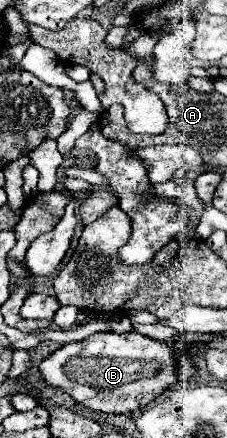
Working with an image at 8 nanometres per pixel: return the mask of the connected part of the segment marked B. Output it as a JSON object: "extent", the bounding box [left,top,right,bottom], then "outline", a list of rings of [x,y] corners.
{"extent":[41,333,179,413],"outline":[[[95,333],[89,341],[67,343],[41,361],[41,375],[51,387],[67,391],[77,403],[103,413],[131,413],[147,407],[167,387],[179,379],[179,359],[175,349],[163,341],[129,333]]]}

